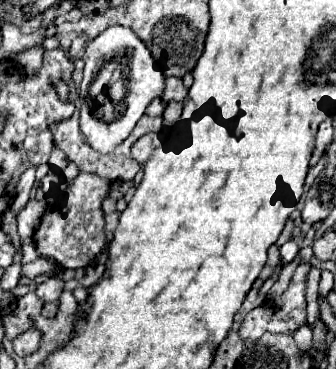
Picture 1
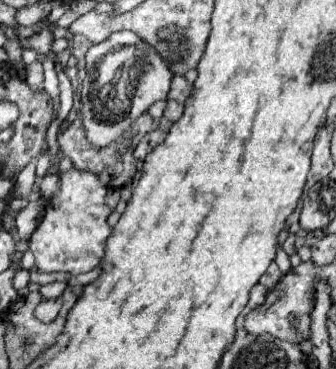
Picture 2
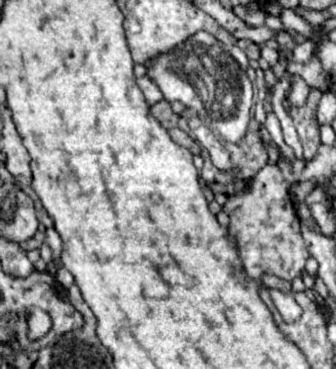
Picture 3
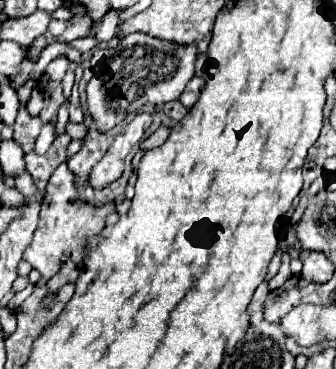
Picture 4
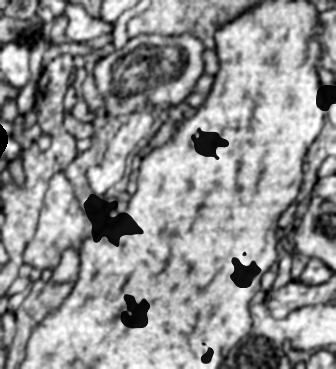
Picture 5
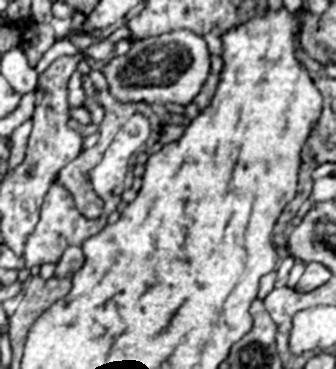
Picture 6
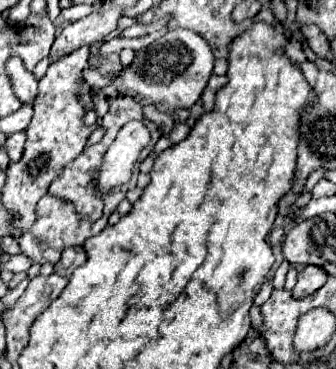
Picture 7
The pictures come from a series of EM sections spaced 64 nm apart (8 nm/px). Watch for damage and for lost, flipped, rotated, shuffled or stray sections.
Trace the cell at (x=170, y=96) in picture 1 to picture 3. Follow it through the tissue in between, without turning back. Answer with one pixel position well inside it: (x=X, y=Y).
(x=152, y=94)

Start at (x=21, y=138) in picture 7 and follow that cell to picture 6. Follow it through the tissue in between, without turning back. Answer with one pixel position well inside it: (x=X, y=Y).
(x=18, y=142)

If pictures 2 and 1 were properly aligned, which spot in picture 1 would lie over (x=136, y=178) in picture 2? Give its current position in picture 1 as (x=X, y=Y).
(x=136, y=178)

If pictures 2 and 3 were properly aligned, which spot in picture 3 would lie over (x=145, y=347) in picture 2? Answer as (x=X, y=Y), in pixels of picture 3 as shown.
(x=190, y=347)

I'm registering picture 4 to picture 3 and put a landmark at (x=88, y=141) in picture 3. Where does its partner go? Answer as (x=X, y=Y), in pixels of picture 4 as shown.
(x=247, y=141)

